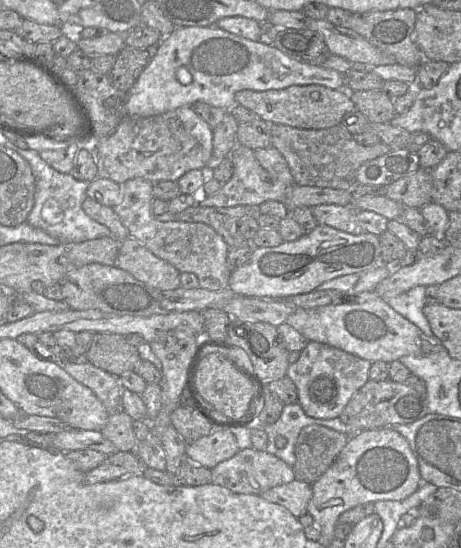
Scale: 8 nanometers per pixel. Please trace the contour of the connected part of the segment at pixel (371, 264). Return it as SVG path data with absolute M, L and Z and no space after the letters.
M317 225L295 241L276 247L253 247L248 260L230 272L228 288L237 296L285 299L307 294L331 279L361 274L384 265L379 236L365 232L353 235L327 225Z

